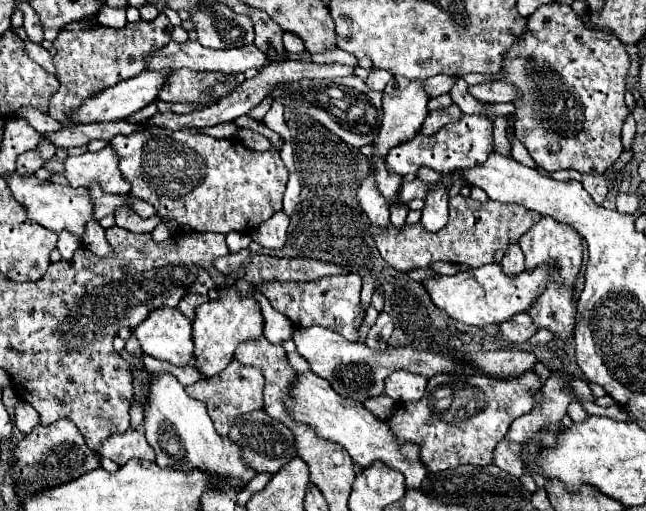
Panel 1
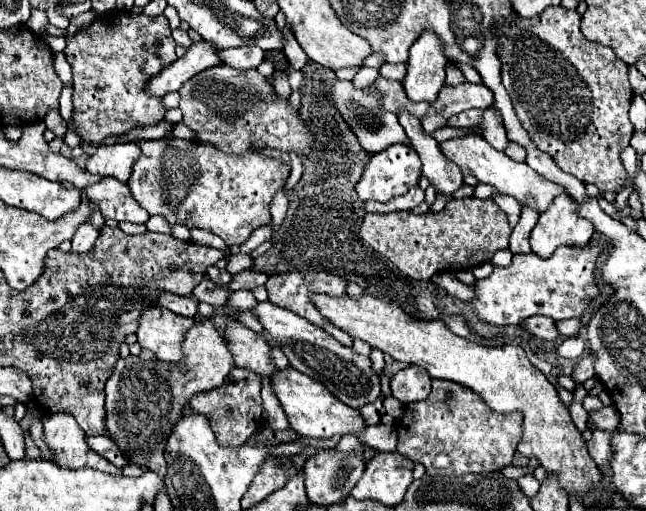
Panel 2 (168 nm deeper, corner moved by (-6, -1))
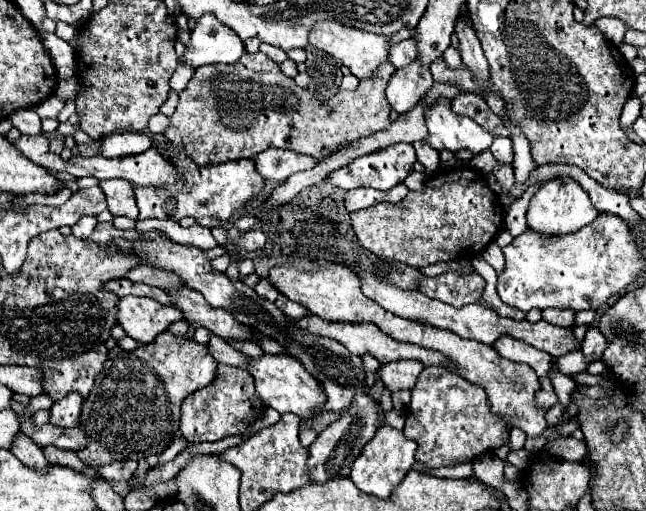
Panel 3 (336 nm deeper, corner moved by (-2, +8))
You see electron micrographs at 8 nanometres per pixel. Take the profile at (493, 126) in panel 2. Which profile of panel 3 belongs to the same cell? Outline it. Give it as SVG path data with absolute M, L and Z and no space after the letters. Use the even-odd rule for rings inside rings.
M497 136L493 140L491 152L499 162L513 162L513 146L511 146L509 138L505 138L505 136Z

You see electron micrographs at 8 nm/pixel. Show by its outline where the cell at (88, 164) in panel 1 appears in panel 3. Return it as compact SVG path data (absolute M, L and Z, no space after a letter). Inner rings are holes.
M117 132L105 136L99 144L99 154L105 158L123 158L129 154L141 154L153 146L151 138L141 132Z

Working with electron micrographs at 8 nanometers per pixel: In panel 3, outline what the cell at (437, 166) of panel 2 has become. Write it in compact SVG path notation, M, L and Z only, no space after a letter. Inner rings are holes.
M417 60L409 66L395 70L387 84L387 102L395 112L409 112L433 86L431 72L421 74L421 66Z

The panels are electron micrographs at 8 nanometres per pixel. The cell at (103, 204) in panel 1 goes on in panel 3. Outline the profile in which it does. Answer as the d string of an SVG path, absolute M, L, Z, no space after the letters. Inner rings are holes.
M123 178L113 180L101 180L99 188L105 192L107 198L107 210L113 216L129 216L131 220L137 218L137 206L135 206L135 194L133 184Z

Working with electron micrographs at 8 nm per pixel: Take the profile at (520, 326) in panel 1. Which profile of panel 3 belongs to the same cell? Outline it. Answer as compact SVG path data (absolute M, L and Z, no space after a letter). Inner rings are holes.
M549 308L541 312L541 318L545 322L551 322L555 326L561 328L571 328L573 326L573 310L557 310L557 308Z

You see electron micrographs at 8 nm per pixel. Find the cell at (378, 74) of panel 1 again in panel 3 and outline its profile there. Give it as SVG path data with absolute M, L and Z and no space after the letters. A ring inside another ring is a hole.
M403 40L403 42L395 44L395 46L391 46L391 50L389 50L389 62L395 68L405 68L415 58L417 58L417 54L413 50L413 40Z

